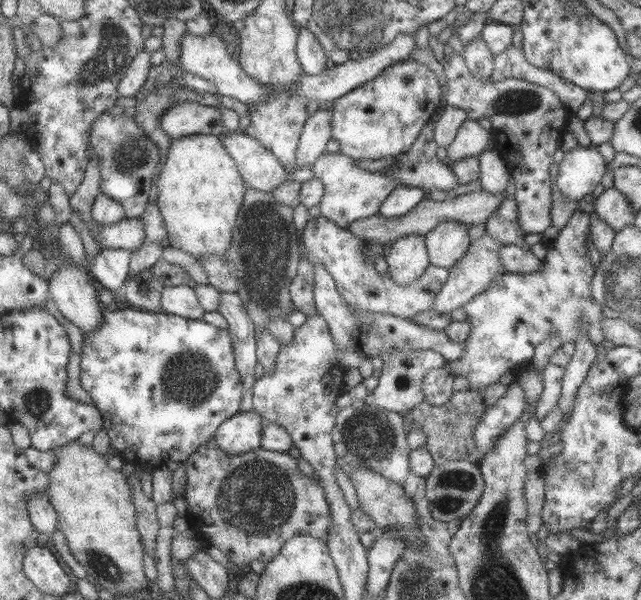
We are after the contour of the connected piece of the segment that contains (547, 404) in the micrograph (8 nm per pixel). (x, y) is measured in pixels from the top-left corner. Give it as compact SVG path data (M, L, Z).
M547 363L547 366L542 370L540 374L542 376L542 391L535 403L535 420L537 422L540 423L545 415L555 407L560 395L563 373L564 367L553 363Z

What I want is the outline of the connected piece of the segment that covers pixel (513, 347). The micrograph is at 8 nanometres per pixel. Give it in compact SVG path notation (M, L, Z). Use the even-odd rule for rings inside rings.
M575 209L568 223L558 230L557 237L549 243L539 272L505 272L464 306L466 321L471 327L465 342L467 350L461 358L449 360L449 368L454 376L467 379L470 391L480 394L482 388L493 386L501 374L510 372L511 366L529 362L534 348L550 334L556 334L562 344L573 344L578 334L578 320L584 322L584 334L591 344L599 347L603 342L603 316L590 295L594 267L583 247L589 225L589 215Z

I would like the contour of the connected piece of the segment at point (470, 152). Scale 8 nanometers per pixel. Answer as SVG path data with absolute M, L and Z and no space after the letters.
M467 119L454 143L447 148L447 155L453 162L478 156L487 150L490 138L493 138L493 132L481 128L477 121Z

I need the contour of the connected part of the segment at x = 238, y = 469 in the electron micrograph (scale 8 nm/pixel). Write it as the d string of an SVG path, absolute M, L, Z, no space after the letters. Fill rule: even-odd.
M213 438L187 459L188 481L183 497L186 499L185 518L207 542L218 547L234 564L249 566L259 560L269 564L286 546L288 540L299 535L311 535L328 540L332 510L324 487L305 476L297 458L287 452L258 448L256 451L232 455L226 453Z

